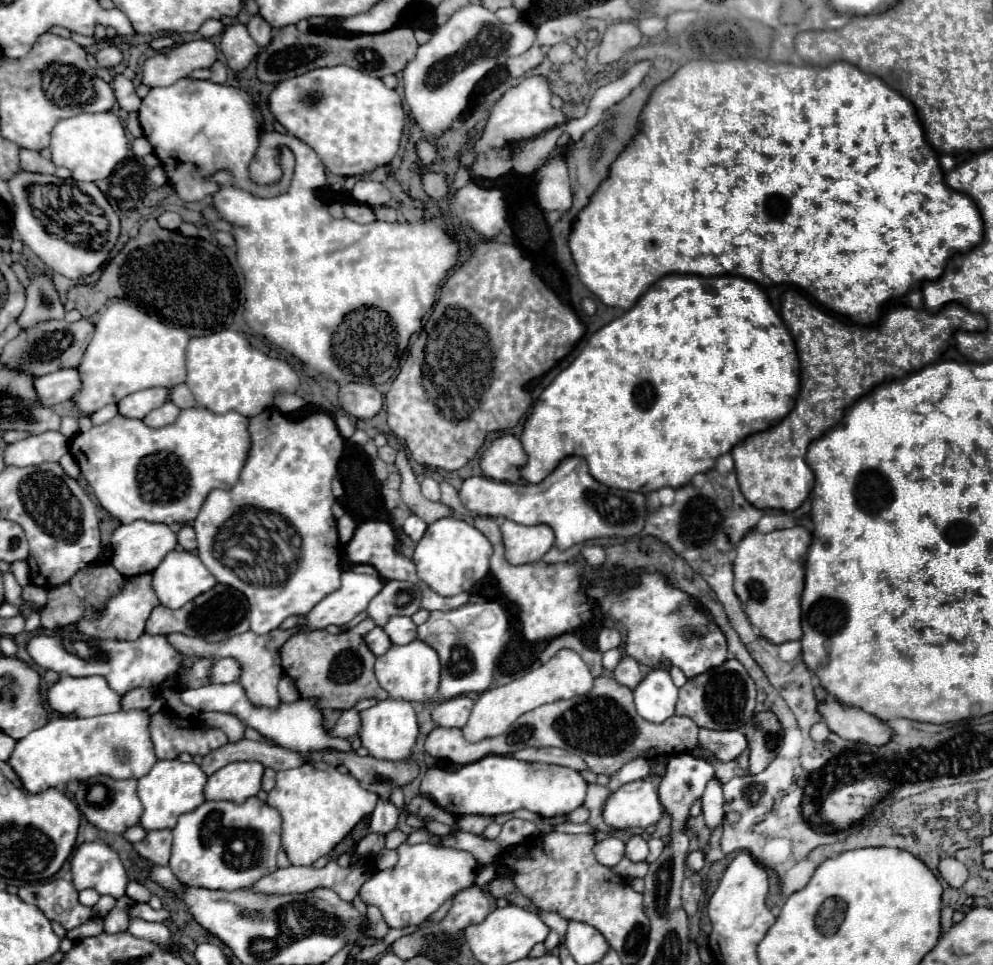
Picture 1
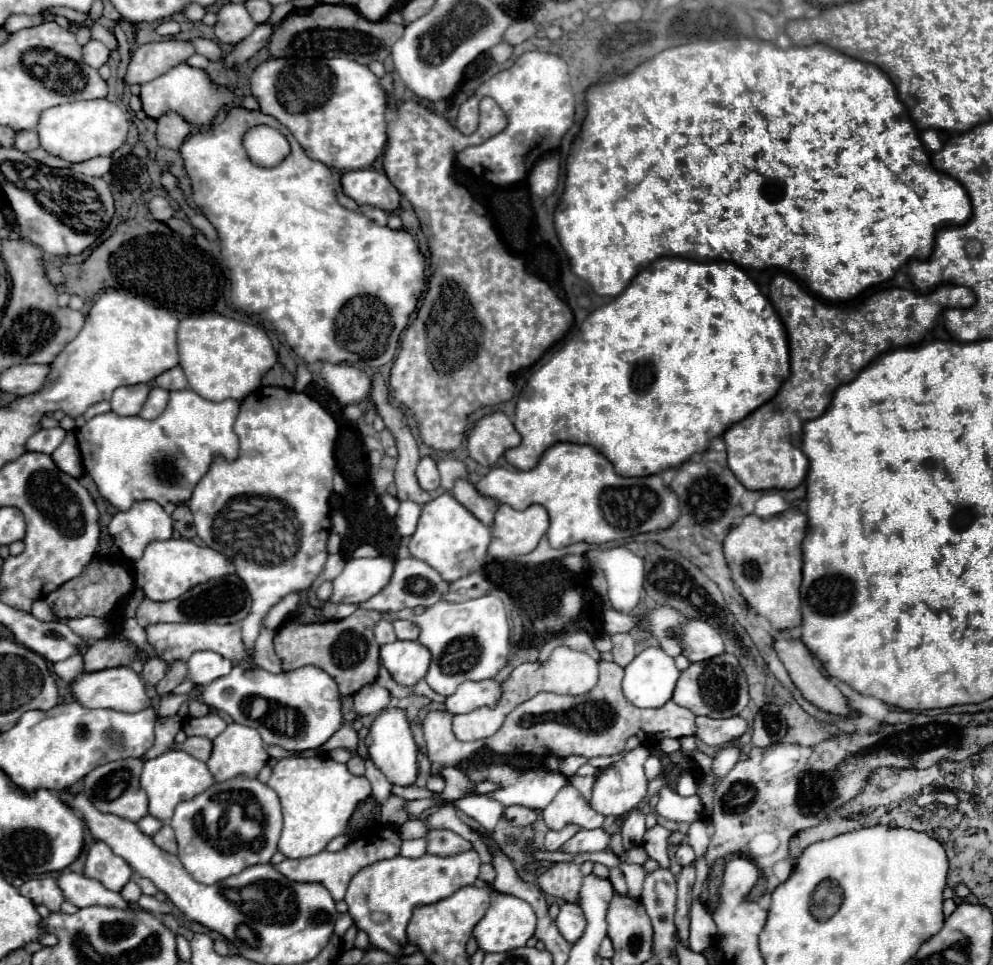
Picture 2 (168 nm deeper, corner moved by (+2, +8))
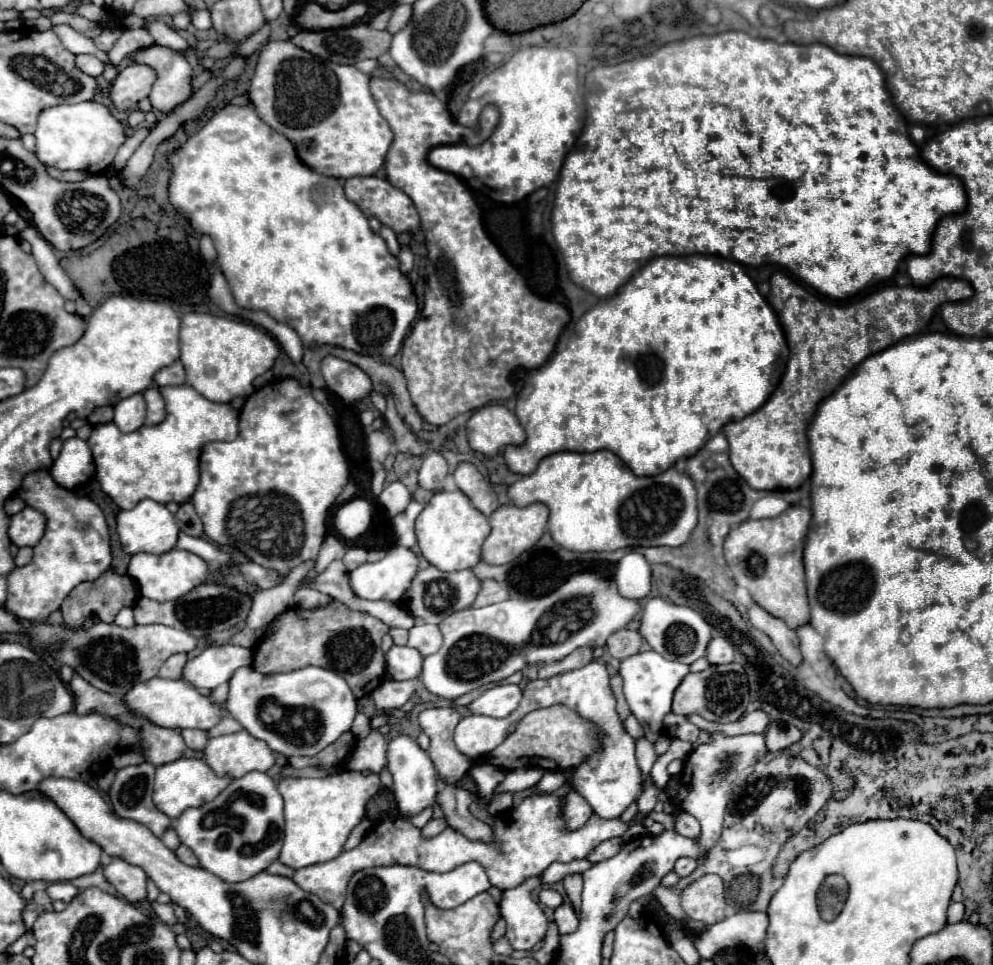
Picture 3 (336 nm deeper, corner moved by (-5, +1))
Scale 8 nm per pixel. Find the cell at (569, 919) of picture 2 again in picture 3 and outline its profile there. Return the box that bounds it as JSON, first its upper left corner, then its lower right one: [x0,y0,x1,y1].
[554,902,578,934]

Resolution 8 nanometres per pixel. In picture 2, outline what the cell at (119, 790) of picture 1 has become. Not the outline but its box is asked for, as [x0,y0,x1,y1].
[81,759,147,821]

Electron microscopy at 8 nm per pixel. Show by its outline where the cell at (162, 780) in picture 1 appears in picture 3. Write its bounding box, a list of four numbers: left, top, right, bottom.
[154,758,230,820]

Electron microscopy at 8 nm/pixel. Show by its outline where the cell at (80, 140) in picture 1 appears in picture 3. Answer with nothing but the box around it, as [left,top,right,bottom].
[36,102,126,174]

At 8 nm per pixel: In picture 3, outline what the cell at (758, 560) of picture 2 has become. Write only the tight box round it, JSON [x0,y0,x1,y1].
[724,506,810,628]

